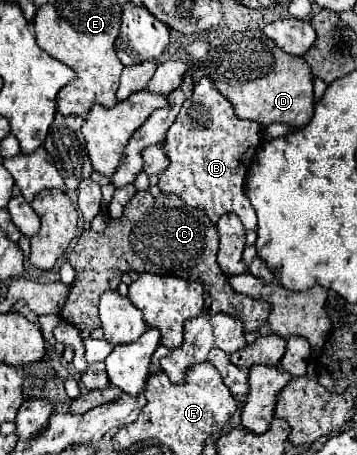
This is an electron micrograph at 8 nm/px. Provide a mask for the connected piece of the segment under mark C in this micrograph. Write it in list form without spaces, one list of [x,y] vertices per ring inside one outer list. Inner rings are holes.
[[[136,192],[136,196],[124,206],[124,214],[118,220],[108,220],[104,232],[84,230],[76,242],[68,262],[76,268],[78,276],[70,290],[70,296],[60,310],[60,316],[78,326],[80,330],[96,330],[102,326],[98,320],[98,300],[104,290],[116,290],[122,272],[152,272],[180,276],[184,280],[200,280],[204,286],[204,310],[206,314],[224,312],[244,322],[246,332],[256,332],[270,316],[270,304],[240,296],[232,290],[228,278],[220,272],[216,262],[218,232],[210,218],[174,194],[160,194],[154,198],[150,192]]]

